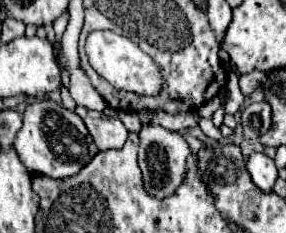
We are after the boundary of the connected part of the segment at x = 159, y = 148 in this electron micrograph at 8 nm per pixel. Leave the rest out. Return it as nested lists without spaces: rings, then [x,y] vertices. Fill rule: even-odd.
[[[145,123],[141,125],[139,131],[139,167],[143,171],[143,181],[145,181],[145,189],[153,195],[153,197],[165,197],[171,195],[179,185],[181,185],[181,175],[185,173],[185,159],[191,153],[189,145],[183,141],[183,137],[179,133],[167,131],[161,125],[155,123]]]

